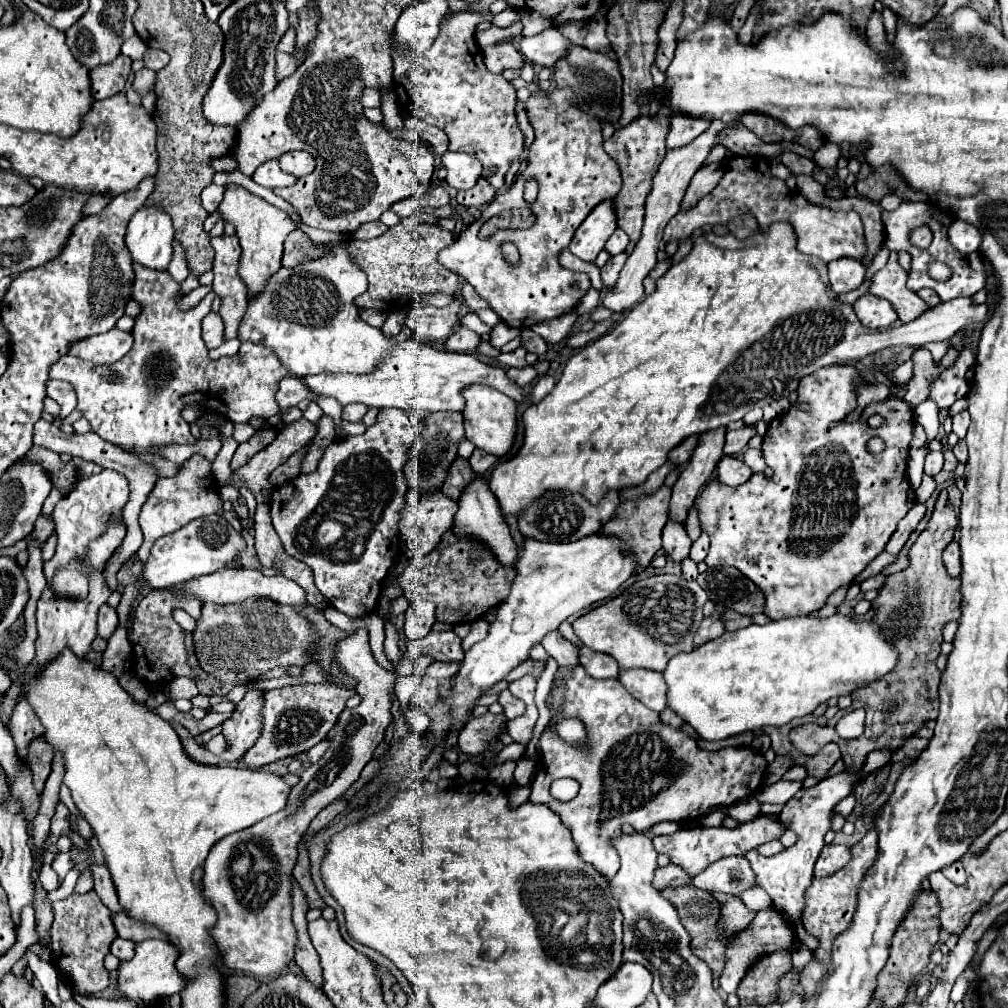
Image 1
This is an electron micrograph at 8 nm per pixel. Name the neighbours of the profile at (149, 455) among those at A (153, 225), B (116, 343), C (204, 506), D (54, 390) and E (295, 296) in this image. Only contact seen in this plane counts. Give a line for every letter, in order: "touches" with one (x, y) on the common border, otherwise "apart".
A: touches (148, 267)
B: touches (104, 364)
C: touches (171, 476)
D: touches (72, 388)
E: touches (272, 350)

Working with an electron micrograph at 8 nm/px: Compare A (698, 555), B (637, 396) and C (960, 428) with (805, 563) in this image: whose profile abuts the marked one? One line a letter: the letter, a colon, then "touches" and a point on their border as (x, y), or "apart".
A: touches (709, 543)
B: touches (816, 370)
C: apart

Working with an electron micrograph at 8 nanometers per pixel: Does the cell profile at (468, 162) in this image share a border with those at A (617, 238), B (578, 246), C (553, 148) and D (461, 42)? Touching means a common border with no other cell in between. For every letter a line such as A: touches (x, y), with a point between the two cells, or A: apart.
A: apart
B: apart
C: apart
D: touches (472, 156)

